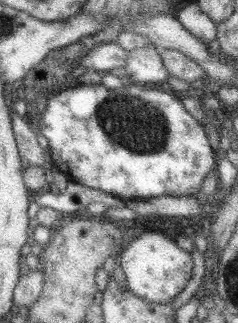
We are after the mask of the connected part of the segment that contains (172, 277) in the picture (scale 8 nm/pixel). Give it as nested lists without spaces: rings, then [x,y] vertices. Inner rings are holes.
[[[158,232],[137,234],[118,254],[118,263],[125,274],[127,289],[144,301],[169,304],[192,275],[190,252],[178,248],[174,240]]]

